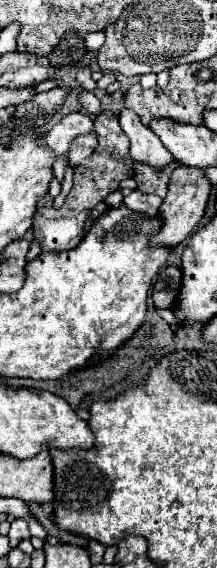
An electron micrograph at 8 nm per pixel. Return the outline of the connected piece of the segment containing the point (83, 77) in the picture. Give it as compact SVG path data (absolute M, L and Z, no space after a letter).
M81 67L81 69L77 71L77 83L79 83L79 87L83 87L85 91L93 91L93 89L97 87L97 83L91 79L91 71L89 71L87 67Z

